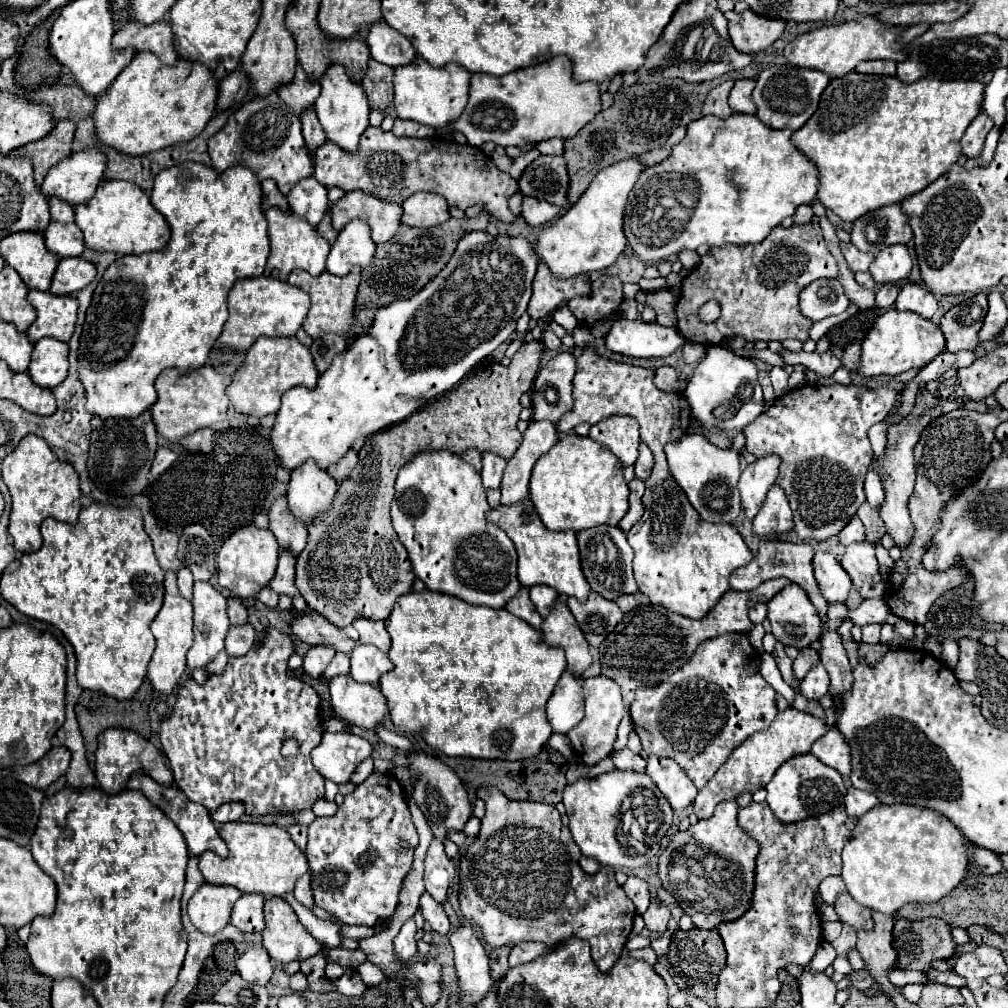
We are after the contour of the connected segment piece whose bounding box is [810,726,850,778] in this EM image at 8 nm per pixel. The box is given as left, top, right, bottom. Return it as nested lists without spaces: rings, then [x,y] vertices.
[[[834,726],[828,730],[826,736],[814,742],[810,752],[826,766],[838,770],[844,778],[850,776],[850,746]]]

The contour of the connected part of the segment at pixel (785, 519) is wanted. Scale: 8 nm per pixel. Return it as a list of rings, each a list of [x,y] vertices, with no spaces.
[[[776,484],[768,490],[766,502],[760,504],[754,522],[754,534],[768,538],[772,534],[782,534],[792,530],[792,512],[786,500],[786,494]]]

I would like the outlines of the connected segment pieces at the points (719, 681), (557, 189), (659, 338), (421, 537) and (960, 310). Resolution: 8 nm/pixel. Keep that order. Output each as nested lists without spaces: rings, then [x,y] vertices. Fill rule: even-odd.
[[[722,634],[714,640],[704,640],[696,648],[694,656],[678,668],[678,672],[668,676],[664,684],[638,688],[630,704],[630,716],[644,752],[676,760],[700,790],[734,748],[738,748],[754,732],[770,726],[778,714],[774,694],[774,688],[770,688],[760,674],[760,654],[750,646],[748,634]]]
[[[538,156],[522,174],[520,190],[556,206],[568,204],[568,170],[562,156]]]
[[[618,318],[606,336],[606,346],[612,352],[636,358],[670,356],[682,344],[684,338],[676,328],[664,328],[656,322],[630,322],[626,318]]]
[[[422,450],[398,472],[396,496],[392,500],[392,526],[408,550],[416,578],[420,578],[428,590],[498,610],[504,608],[520,588],[516,576],[518,558],[512,540],[496,524],[486,520],[488,510],[490,506],[486,502],[486,490],[482,488],[480,474],[464,462],[460,454],[448,450]]]
[[[976,294],[952,306],[940,318],[940,330],[946,338],[946,350],[974,350],[978,344],[978,332],[982,328],[984,316],[988,312],[986,294]]]

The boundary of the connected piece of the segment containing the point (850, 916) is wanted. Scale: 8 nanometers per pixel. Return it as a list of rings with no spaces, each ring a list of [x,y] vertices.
[[[840,892],[838,900],[834,904],[840,922],[850,924],[854,930],[872,930],[874,922],[872,922],[872,914],[868,908],[862,908],[848,892]]]

